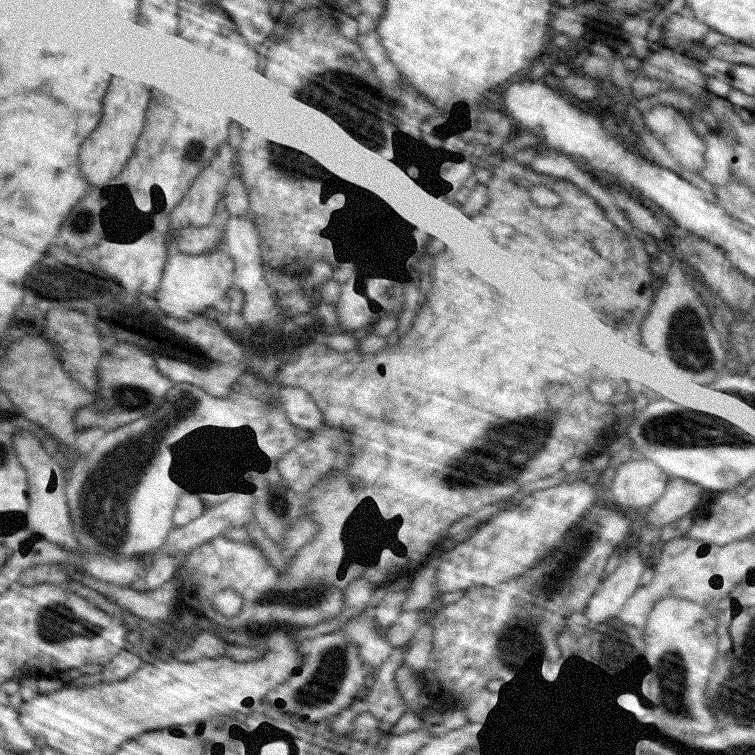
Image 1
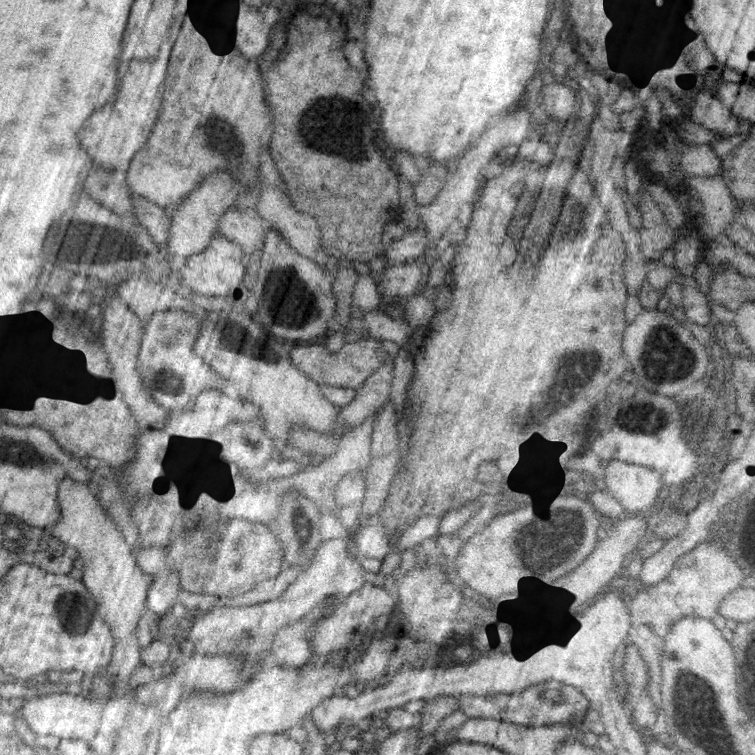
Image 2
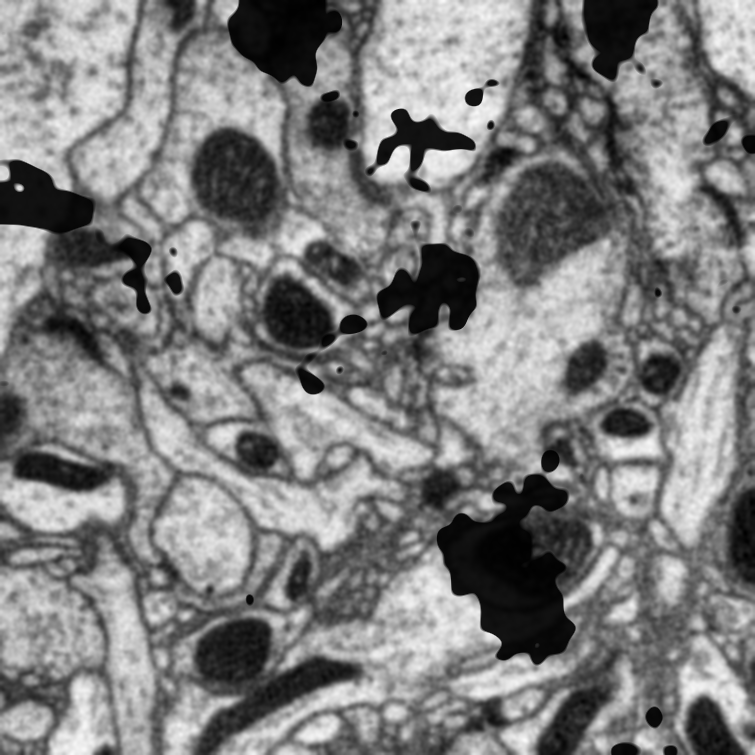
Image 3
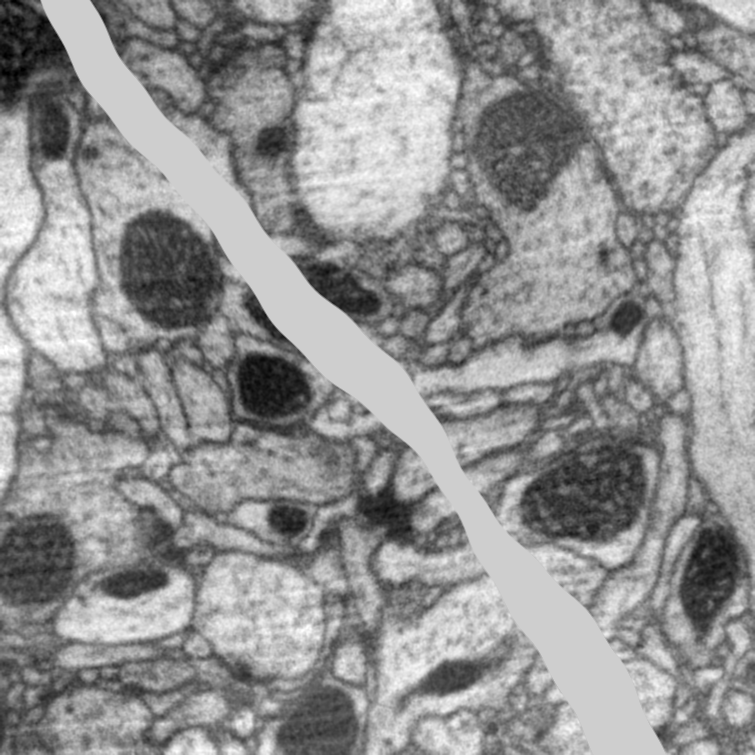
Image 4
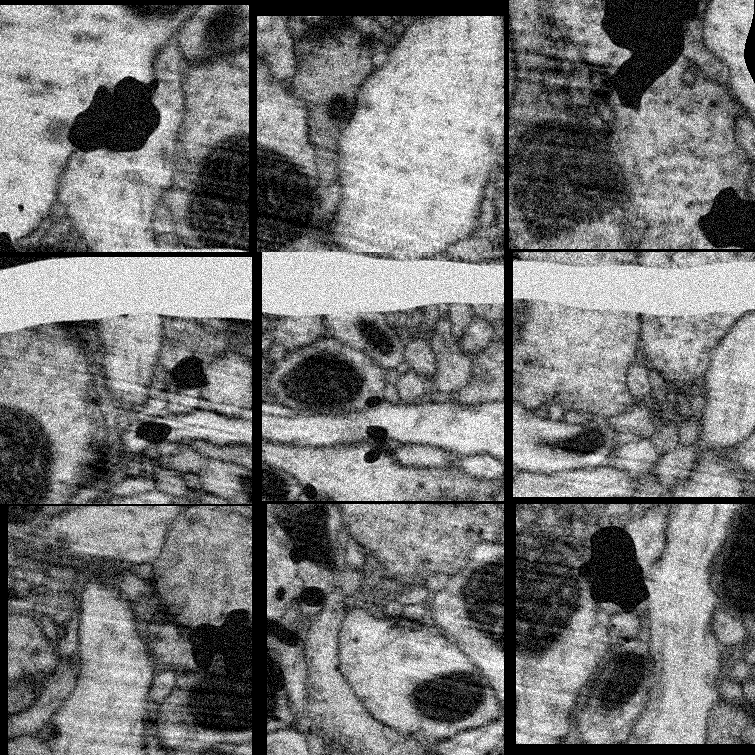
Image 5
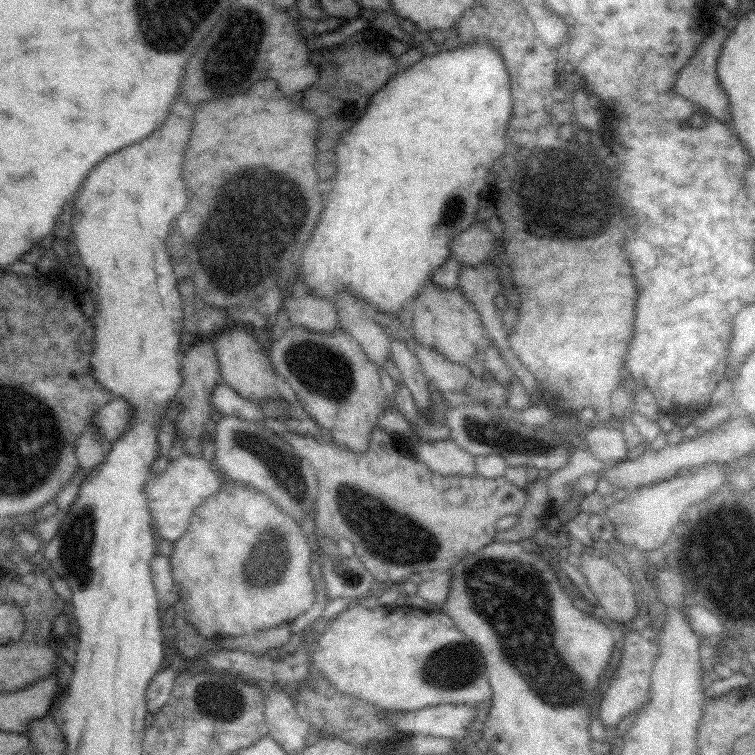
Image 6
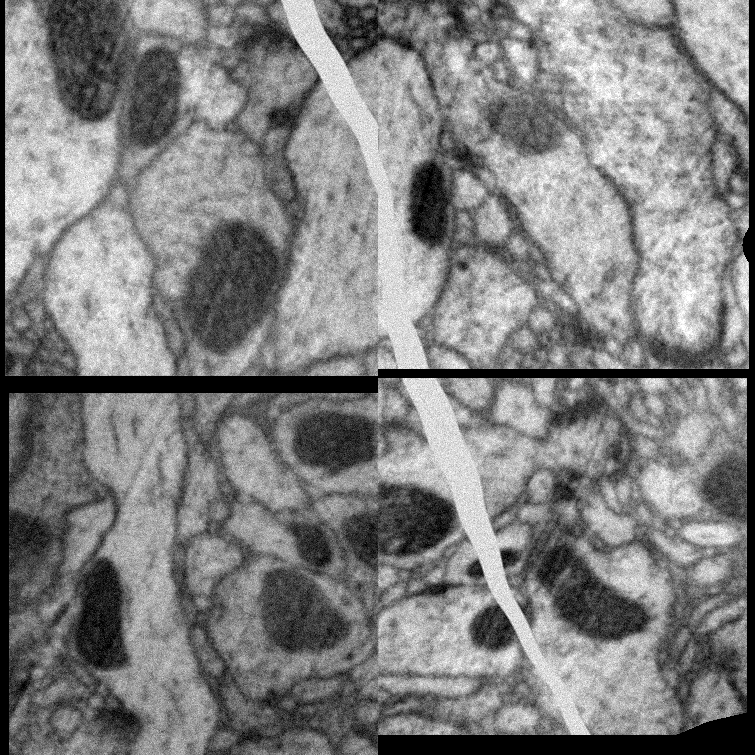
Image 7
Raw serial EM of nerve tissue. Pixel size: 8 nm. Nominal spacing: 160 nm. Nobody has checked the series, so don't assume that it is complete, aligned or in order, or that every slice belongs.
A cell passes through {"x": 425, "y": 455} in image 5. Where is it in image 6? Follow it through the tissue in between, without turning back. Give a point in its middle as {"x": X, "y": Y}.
{"x": 446, "y": 459}

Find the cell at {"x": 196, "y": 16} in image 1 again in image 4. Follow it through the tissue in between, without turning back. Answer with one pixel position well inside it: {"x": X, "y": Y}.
{"x": 142, "y": 199}

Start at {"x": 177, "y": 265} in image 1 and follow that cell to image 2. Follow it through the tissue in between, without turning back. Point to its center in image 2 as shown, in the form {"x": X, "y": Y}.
{"x": 217, "y": 273}

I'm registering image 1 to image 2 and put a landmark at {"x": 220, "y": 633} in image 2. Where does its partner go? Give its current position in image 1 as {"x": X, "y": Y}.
{"x": 198, "y": 658}

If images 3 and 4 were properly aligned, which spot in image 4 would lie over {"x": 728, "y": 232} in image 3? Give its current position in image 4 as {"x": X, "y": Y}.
{"x": 681, "y": 101}

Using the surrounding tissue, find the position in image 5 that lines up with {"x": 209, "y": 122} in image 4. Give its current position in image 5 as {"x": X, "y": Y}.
{"x": 282, "y": 77}

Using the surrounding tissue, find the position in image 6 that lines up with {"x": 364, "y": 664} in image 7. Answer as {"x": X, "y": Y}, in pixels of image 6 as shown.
{"x": 308, "y": 643}

